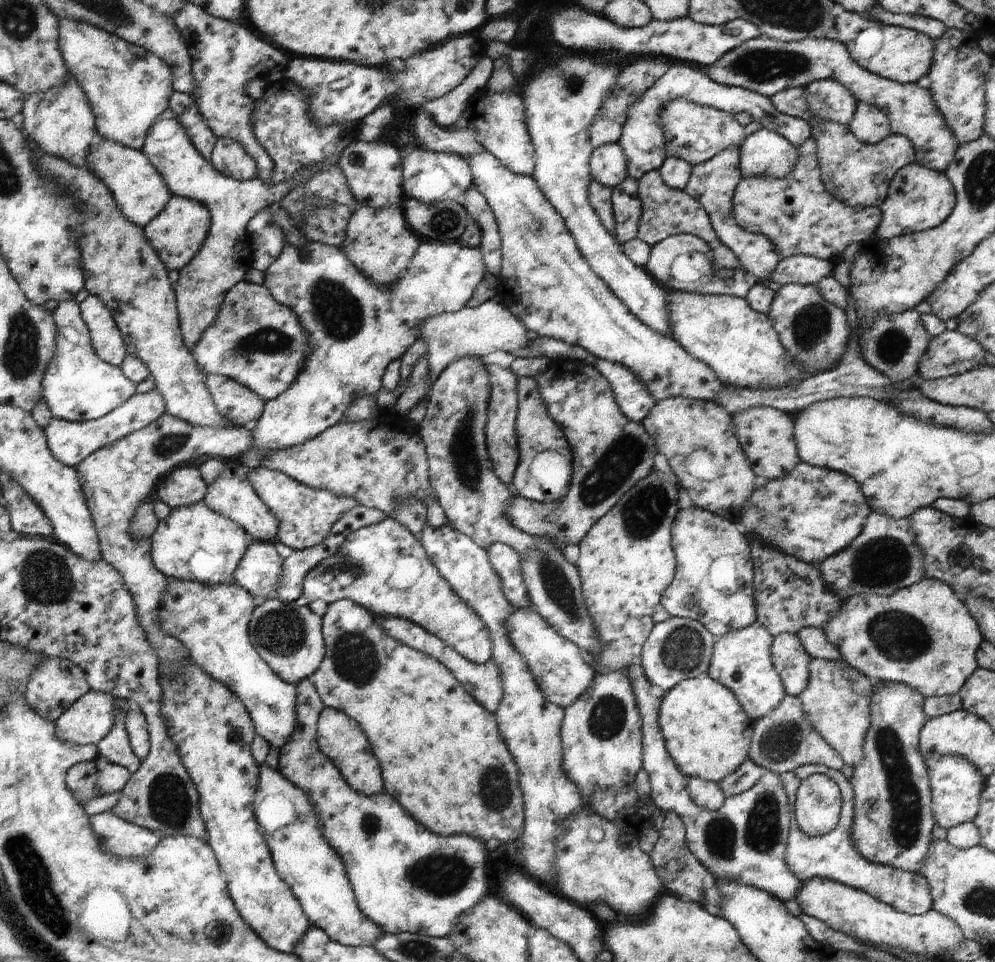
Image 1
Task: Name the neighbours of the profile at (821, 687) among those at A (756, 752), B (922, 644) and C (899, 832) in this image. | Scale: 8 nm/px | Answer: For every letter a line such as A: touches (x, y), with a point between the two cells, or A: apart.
A: touches (818, 733)
B: touches (856, 670)
C: touches (867, 727)

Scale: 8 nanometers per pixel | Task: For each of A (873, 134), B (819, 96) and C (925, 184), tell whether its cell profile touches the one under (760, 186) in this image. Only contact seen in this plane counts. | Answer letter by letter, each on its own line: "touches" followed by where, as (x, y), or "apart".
A: apart
B: apart
C: touches (878, 220)

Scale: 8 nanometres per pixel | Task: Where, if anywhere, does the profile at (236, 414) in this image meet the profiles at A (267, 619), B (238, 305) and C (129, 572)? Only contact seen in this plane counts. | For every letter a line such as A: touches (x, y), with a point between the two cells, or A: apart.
A: apart
B: touches (238, 383)
C: touches (239, 426)

